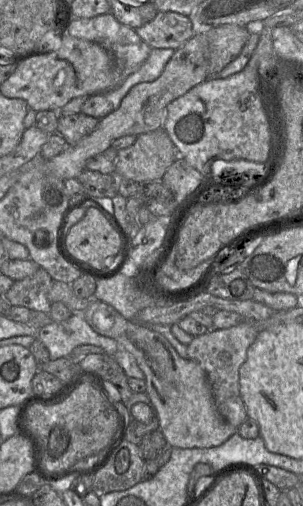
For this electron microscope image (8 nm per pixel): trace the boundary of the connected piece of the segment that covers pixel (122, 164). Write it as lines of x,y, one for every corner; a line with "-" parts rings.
163,128
143,133
128,148
117,150
113,175
139,184
161,180
166,170
179,158
179,151

